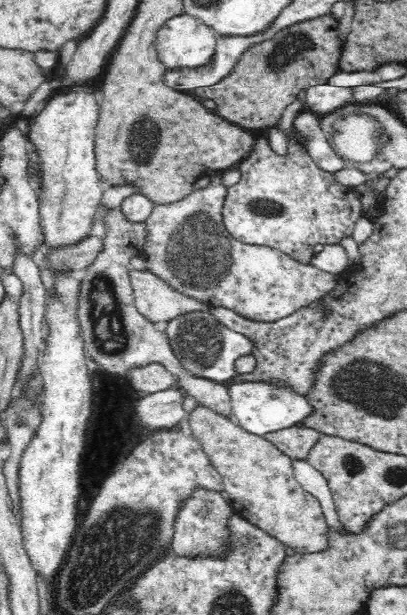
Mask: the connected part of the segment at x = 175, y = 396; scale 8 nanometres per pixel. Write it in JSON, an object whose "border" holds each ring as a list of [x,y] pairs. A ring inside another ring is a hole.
{"border":[[[180,387],[140,395],[140,400],[134,404],[135,413],[140,417],[141,425],[151,434],[159,430],[172,430],[186,416],[182,405],[186,395]]]}

